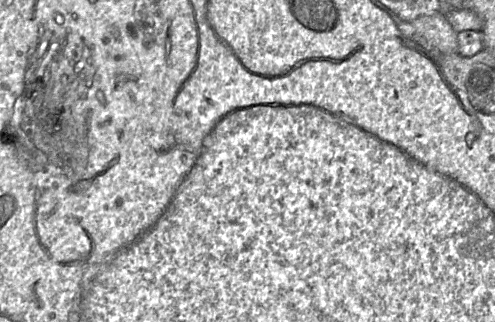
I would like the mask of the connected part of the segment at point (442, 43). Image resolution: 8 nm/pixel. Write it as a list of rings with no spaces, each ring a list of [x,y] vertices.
[[[443,13],[418,17],[411,22],[434,50],[442,54],[458,53],[457,34]]]

